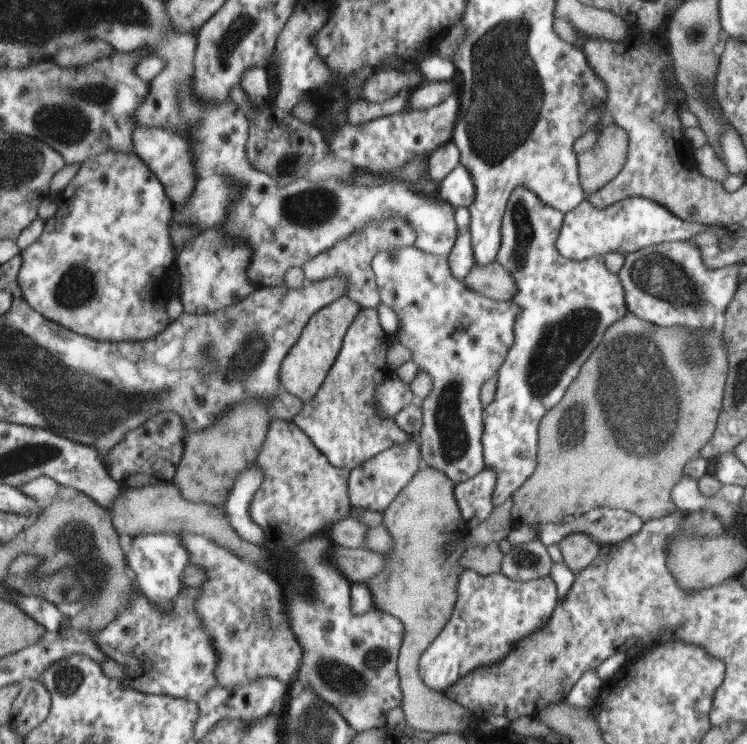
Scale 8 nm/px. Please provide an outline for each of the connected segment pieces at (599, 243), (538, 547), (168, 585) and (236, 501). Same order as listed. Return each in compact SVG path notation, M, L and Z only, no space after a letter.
M642 197L625 198L604 210L598 210L591 202L584 200L578 208L566 214L562 232L559 234L558 249L564 258L586 260L607 254L628 255L647 246L660 243L683 241L703 233L706 225L690 224L669 211L663 203Z
M538 540L513 546L507 554L503 554L501 573L512 581L531 581L546 578L553 569L553 560L548 554L547 545Z
M159 532L156 534L136 534L130 536L131 543L126 553L129 573L136 576L139 589L146 598L151 599L162 612L170 612L174 608L174 600L180 592L180 576L191 563L191 554L182 544L180 533Z
M255 464L252 469L246 470L235 481L228 492L228 496L226 496L226 504L223 508L226 510L229 522L241 539L264 547L265 535L263 530L250 516L252 497L256 490L262 486L262 482L264 482L264 472L260 470L260 474L258 474Z

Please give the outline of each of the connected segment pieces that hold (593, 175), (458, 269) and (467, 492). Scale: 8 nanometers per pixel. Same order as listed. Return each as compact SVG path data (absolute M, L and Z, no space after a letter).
M612 123L597 133L594 148L578 155L579 181L587 196L622 172L629 152L630 136L619 125Z
M458 207L455 209L455 217L459 225L459 238L446 259L448 266L451 266L452 274L464 280L474 266L474 252L470 242L471 210L468 210L468 207Z
M483 468L471 480L455 484L454 498L468 527L479 525L492 514L497 484L498 471L494 468Z

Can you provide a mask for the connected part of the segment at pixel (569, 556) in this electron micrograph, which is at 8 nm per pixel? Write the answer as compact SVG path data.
M575 533L565 537L560 544L564 564L572 574L580 574L598 556L600 546L588 534Z

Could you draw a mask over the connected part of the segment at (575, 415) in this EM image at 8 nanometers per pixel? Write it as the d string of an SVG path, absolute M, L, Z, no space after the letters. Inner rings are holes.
M629 310L622 320L614 322L604 332L602 341L582 364L579 376L572 382L566 396L547 413L543 424L540 425L540 470L532 477L532 482L528 482L528 486L524 486L524 490L520 490L520 494L517 494L516 498L512 498L512 510L516 510L514 517L516 526L522 523L572 522L572 518L583 517L584 514L590 513L590 510L596 510L596 506L604 506L604 510L626 509L632 511L632 514L639 515L645 524L650 521L670 519L670 516L678 514L678 508L674 502L675 486L679 484L680 478L684 478L684 470L688 470L688 462L692 462L692 459L696 459L700 455L701 450L704 450L704 446L714 436L716 426L718 426L718 414L722 410L722 400L724 400L724 392L726 392L729 346L726 346L724 336L719 338L715 332L699 332L697 329L688 329L678 325L675 327L676 330L674 330L674 326L665 327L652 324ZM660 334L664 334L664 342L672 342L672 334L691 334L692 338L680 338L680 346L676 346L676 350L672 350L672 354L676 354L676 358L668 358L668 362L664 362L662 352L656 346L656 338L660 338ZM628 346L644 346L644 350L628 350Z

